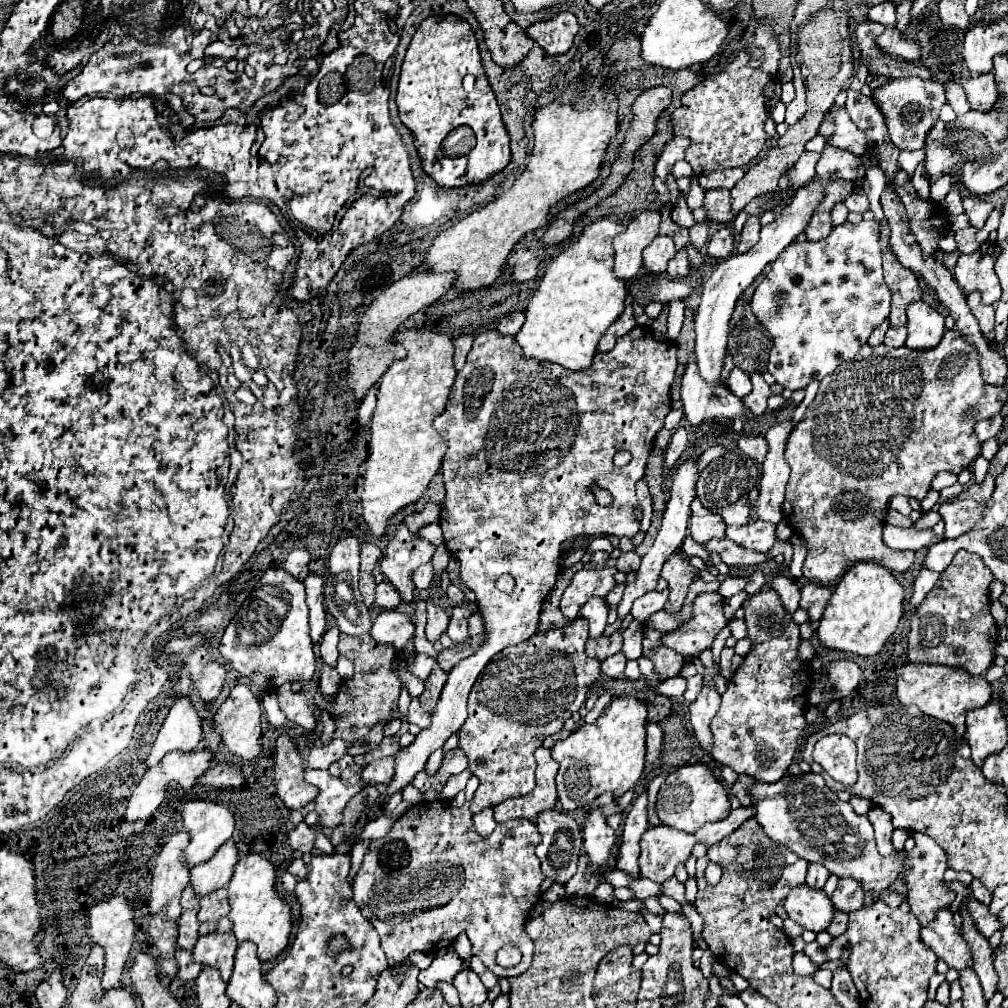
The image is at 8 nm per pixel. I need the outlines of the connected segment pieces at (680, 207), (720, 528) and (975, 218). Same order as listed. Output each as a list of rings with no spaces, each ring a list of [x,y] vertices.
[[[680,197],[680,199],[678,199],[678,203],[676,203],[676,207],[672,209],[672,215],[670,215],[670,217],[672,217],[672,221],[674,221],[676,225],[686,227],[686,229],[690,229],[690,227],[696,223],[692,211],[690,211],[688,205],[686,205],[686,197]]]
[[[696,498],[691,504],[690,535],[696,543],[704,545],[710,539],[724,539],[726,525],[722,523],[722,517],[706,509]]]
[[[964,197],[964,199],[962,199],[962,205],[964,205],[964,211],[966,211],[970,223],[972,223],[974,227],[978,227],[978,229],[984,227],[988,215],[994,211],[994,205],[986,203],[986,201],[980,199],[980,197]]]

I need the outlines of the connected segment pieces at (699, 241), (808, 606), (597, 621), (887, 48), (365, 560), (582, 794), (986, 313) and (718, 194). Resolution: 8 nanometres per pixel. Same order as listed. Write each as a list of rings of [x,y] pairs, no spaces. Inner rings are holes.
[[[696,223],[692,229],[690,229],[690,243],[694,249],[702,251],[706,249],[706,243],[708,243],[708,225],[706,223]]]
[[[806,583],[802,587],[802,599],[800,599],[800,607],[808,611],[810,615],[810,621],[812,623],[818,623],[822,613],[824,613],[824,607],[830,599],[832,591],[830,587],[826,585],[818,585],[818,583]]]
[[[592,597],[590,603],[586,603],[580,609],[580,615],[590,623],[590,637],[596,639],[596,637],[600,637],[604,633],[604,629],[606,629],[606,615],[608,615],[604,599]]]
[[[886,27],[886,31],[878,37],[878,47],[890,57],[902,57],[908,61],[920,59],[920,45],[912,39],[906,39],[896,27]]]
[[[364,543],[362,553],[360,553],[360,569],[362,571],[372,571],[378,565],[378,559],[382,559],[382,551],[374,543]]]
[[[614,697],[604,715],[598,717],[598,721],[590,725],[584,723],[568,739],[558,741],[552,747],[552,757],[560,763],[556,785],[558,785],[558,799],[564,811],[584,809],[592,803],[590,801],[592,779],[594,783],[600,779],[602,785],[608,785],[606,791],[610,791],[610,787],[614,785],[620,785],[618,791],[612,791],[616,799],[638,783],[644,771],[646,721],[648,721],[648,709],[644,701],[634,697]],[[590,767],[602,767],[602,771]]]
[[[970,293],[968,295],[968,307],[972,309],[974,317],[978,319],[984,337],[988,341],[994,341],[994,307],[992,305],[984,305],[980,301],[980,295],[978,293]]]
[[[728,189],[706,191],[704,209],[708,211],[708,219],[710,221],[730,223],[730,221],[736,219],[736,215],[732,215],[732,197],[730,197]]]

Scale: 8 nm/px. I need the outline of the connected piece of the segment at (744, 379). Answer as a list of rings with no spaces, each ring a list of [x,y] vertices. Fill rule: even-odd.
[[[738,367],[730,373],[730,377],[728,377],[728,387],[730,387],[730,391],[732,391],[734,395],[738,395],[740,399],[746,397],[746,395],[752,391],[750,377],[748,377],[742,369],[738,369]]]

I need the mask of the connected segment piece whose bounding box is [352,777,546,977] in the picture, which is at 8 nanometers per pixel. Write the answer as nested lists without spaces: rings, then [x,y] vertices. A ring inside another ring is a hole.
[[[472,777],[466,785],[466,803],[458,809],[444,801],[424,801],[414,805],[394,823],[392,831],[384,839],[370,843],[370,851],[366,853],[364,863],[352,883],[354,903],[378,931],[390,965],[404,961],[414,951],[436,953],[438,949],[454,943],[460,933],[468,935],[472,943],[472,955],[480,957],[480,961],[496,977],[516,977],[532,963],[534,945],[524,927],[532,907],[542,901],[540,883],[546,879],[540,871],[540,859],[534,853],[536,845],[540,843],[540,831],[532,821],[514,819],[500,823],[496,833],[490,837],[480,837],[474,831],[470,813],[470,801],[476,789],[478,779]],[[504,943],[514,943],[522,951],[522,961],[512,969],[498,967],[496,963],[496,953]]]

